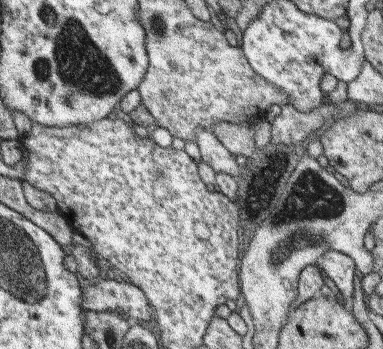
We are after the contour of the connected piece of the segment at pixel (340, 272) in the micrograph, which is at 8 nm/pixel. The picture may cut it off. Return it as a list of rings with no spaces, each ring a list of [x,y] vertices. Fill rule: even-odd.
[[[328,249],[324,255],[320,256],[316,266],[333,281],[335,287],[348,302],[352,301],[355,278],[353,273],[356,267],[348,255]]]

